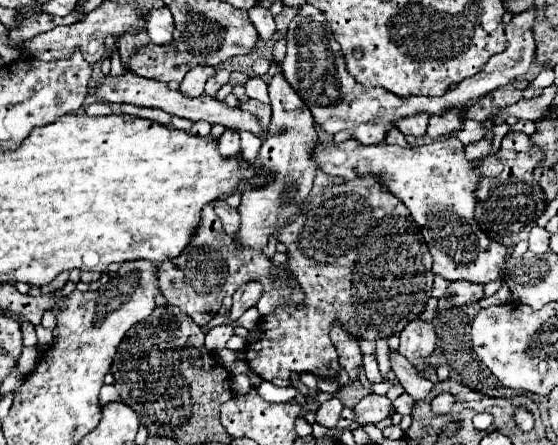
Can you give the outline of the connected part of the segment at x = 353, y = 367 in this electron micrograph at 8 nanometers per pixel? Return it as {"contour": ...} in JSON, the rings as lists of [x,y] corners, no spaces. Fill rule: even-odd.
{"contour":[[[333,325],[331,337],[333,337],[333,343],[337,347],[341,367],[347,371],[351,381],[357,381],[359,379],[359,369],[363,367],[363,361],[361,361],[363,355],[359,351],[357,341],[353,337],[349,337],[349,333],[341,325]]]}

